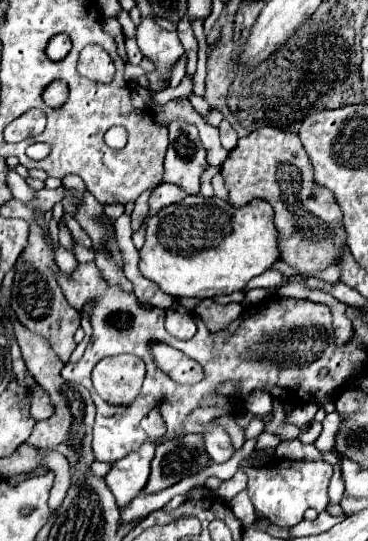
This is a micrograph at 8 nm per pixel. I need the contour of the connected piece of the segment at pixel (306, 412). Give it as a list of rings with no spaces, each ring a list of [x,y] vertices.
[[[297,405],[293,409],[293,413],[285,417],[285,423],[295,425],[295,427],[303,427],[305,423],[309,423],[313,419],[313,415],[317,413],[317,409],[319,407],[315,407],[315,405]]]

